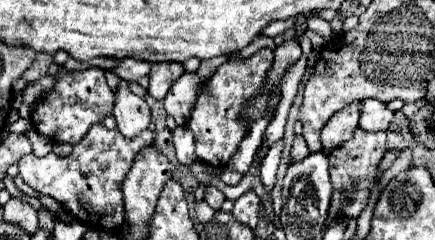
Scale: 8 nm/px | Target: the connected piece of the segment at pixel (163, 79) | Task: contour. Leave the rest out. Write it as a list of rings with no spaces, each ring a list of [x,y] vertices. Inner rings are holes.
[[[152,64],[152,72],[150,72],[150,86],[148,92],[156,98],[162,100],[170,86],[184,74],[184,66],[182,64]]]

